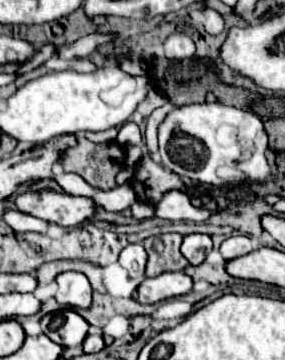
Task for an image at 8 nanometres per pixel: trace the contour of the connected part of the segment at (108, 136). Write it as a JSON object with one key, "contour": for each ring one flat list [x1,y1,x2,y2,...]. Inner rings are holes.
{"contour":[[109,128,105,132,87,132,85,134,91,142,113,142,117,136,117,128]]}

